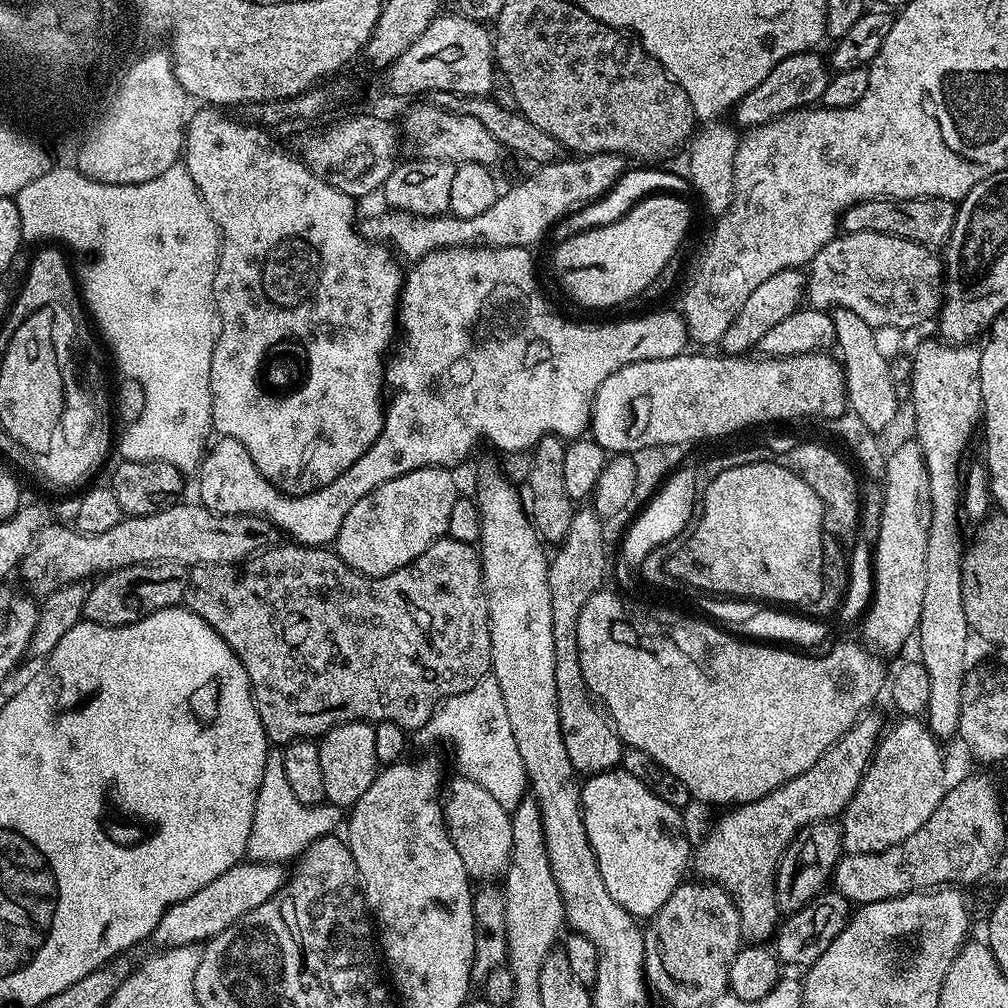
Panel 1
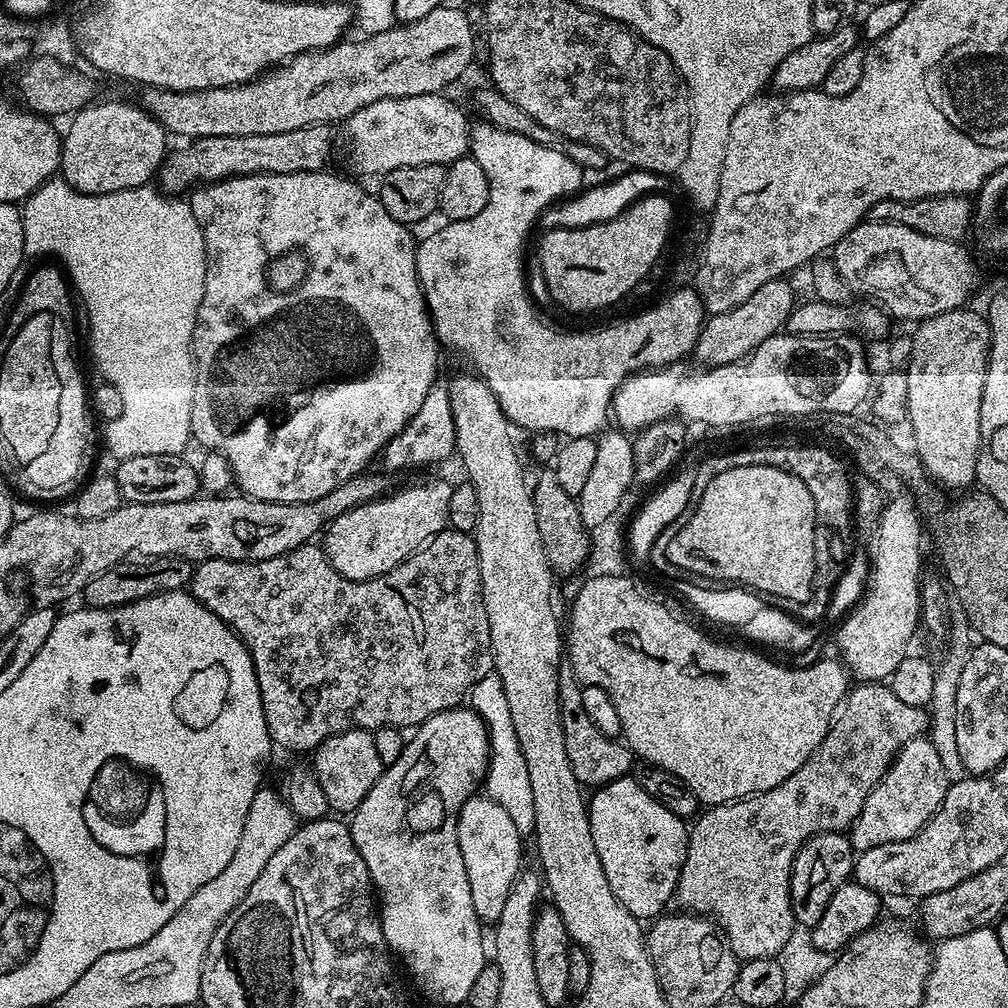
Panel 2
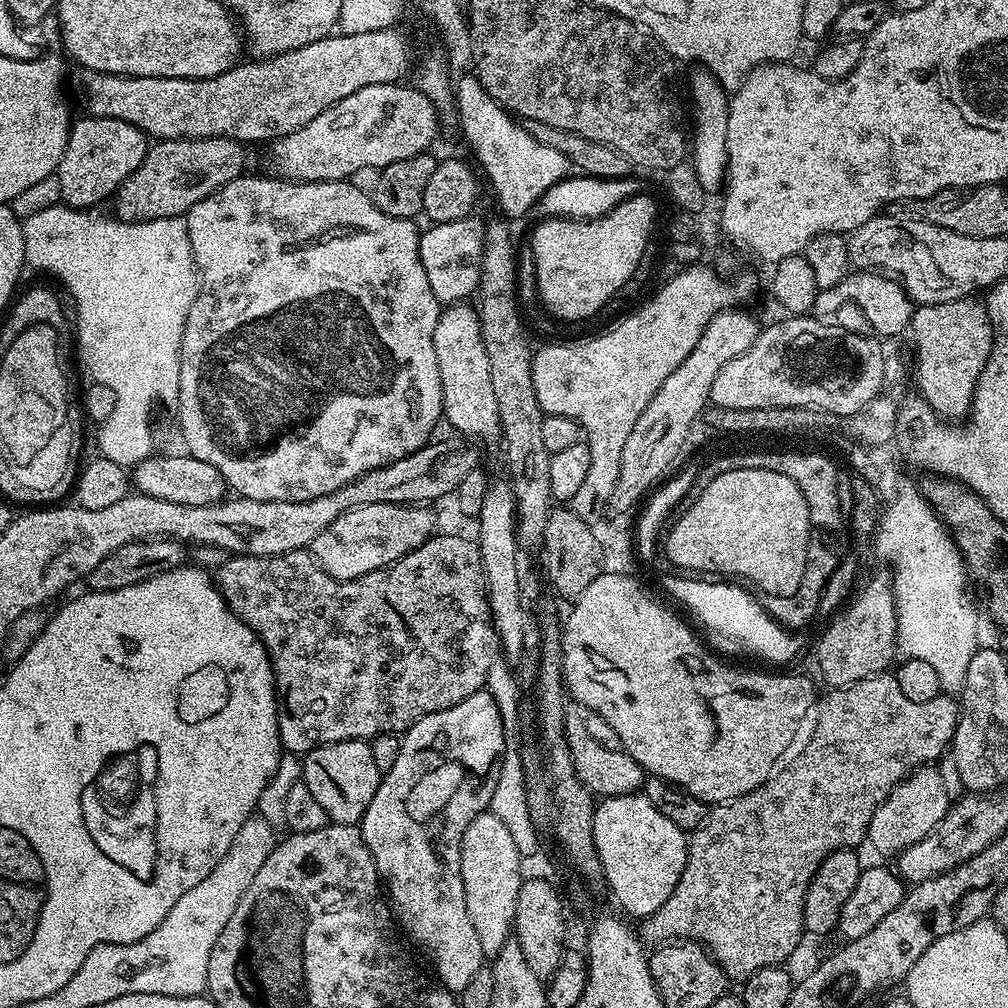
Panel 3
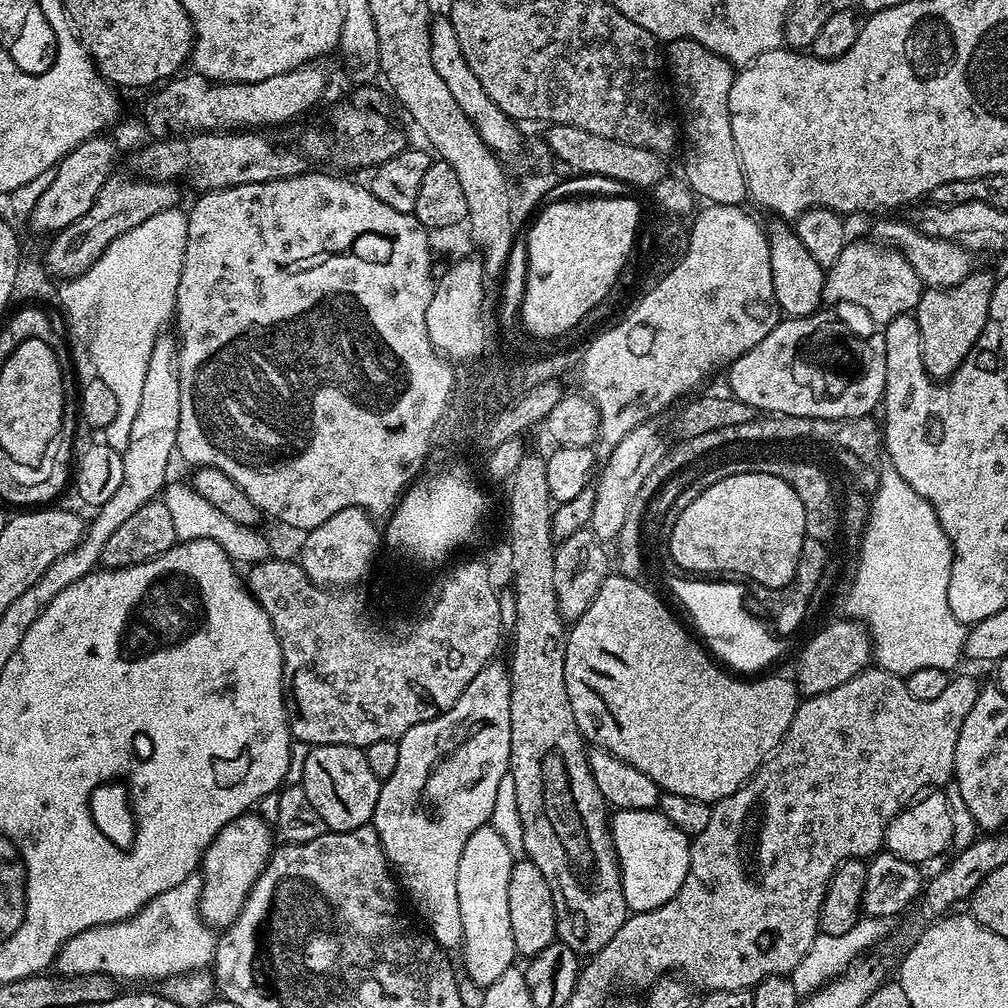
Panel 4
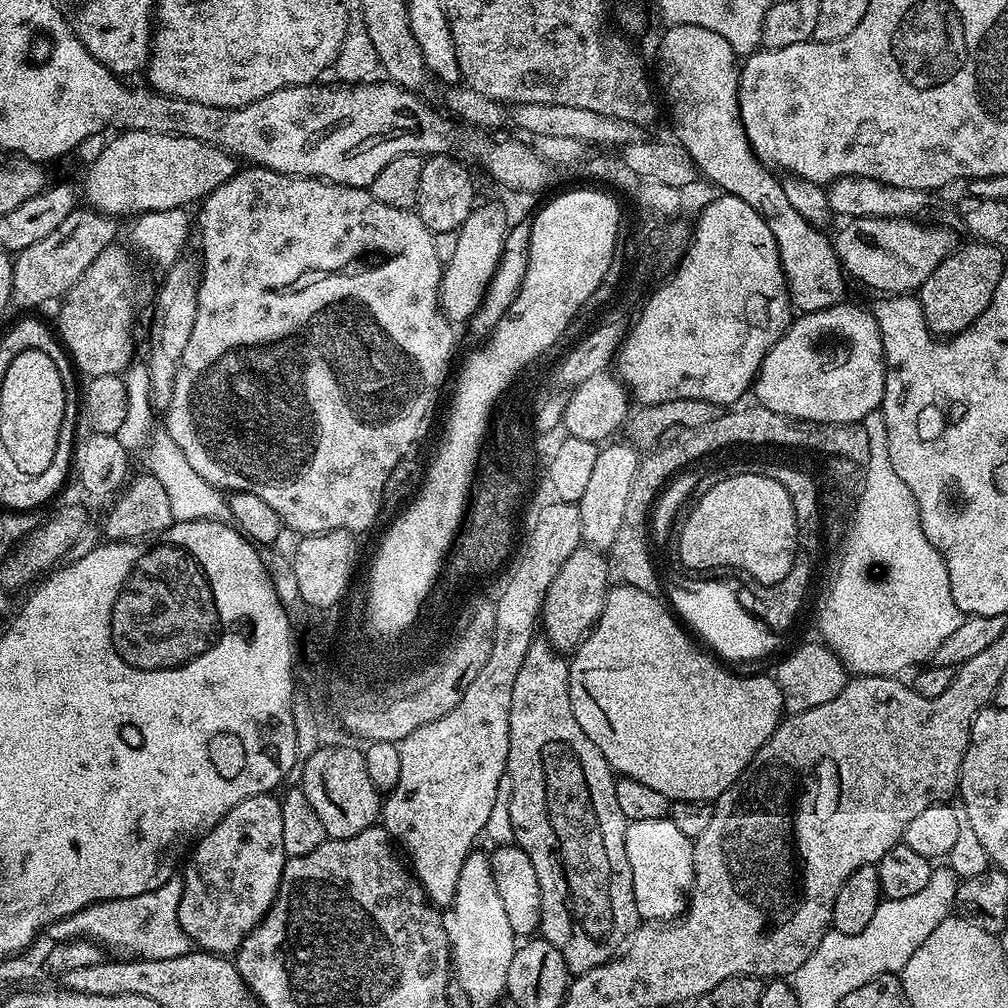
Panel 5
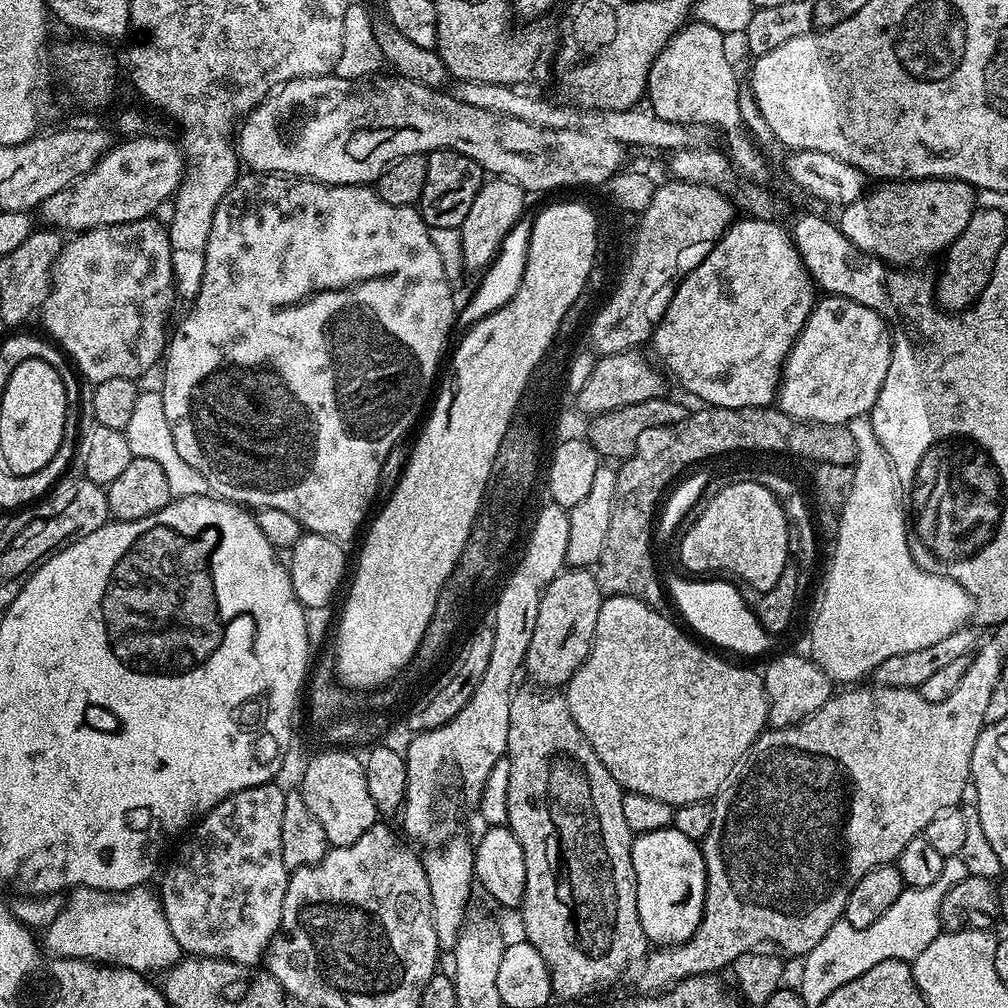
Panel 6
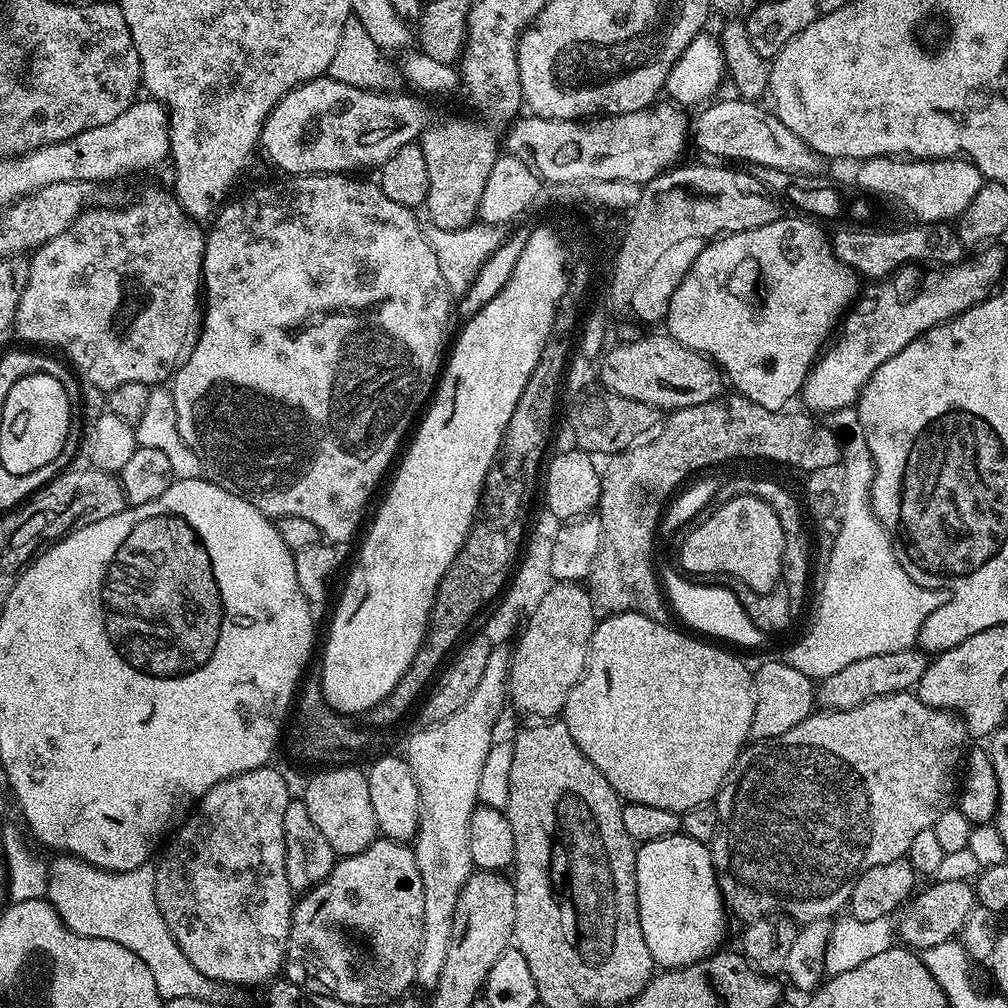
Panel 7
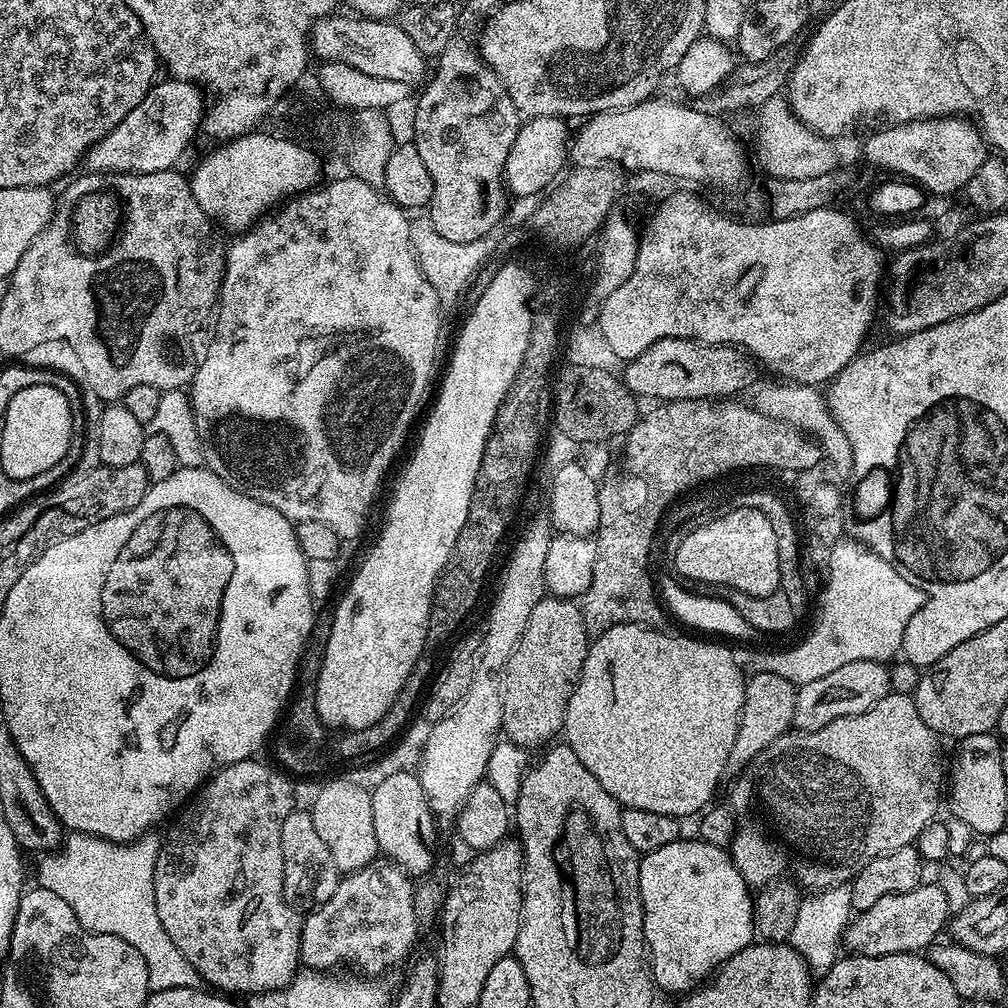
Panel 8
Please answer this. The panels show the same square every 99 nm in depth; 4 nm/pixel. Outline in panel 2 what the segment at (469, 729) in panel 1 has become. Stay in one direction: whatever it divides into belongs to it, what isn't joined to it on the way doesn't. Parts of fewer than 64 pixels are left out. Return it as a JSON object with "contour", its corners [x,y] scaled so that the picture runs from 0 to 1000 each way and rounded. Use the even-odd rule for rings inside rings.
{"contour":[[[489,669],[478,673],[468,682],[466,701],[479,712],[484,721],[484,741],[486,753],[479,781],[484,793],[494,796],[506,811],[506,815],[514,819],[517,830],[524,831],[531,826],[530,788],[526,784],[526,768],[522,768],[522,752],[518,752],[518,740],[514,740],[514,728],[510,728],[510,715],[506,712],[506,700],[502,696],[502,685],[498,685],[495,671]]]}

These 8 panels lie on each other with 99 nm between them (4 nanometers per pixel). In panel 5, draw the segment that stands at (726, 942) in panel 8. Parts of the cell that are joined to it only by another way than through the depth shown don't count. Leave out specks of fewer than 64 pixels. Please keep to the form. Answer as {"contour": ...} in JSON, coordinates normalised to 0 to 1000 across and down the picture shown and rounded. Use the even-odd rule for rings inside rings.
{"contour":[[[662,813],[624,816],[621,823],[621,851],[629,871],[629,895],[639,915],[666,915],[680,908],[688,875],[688,834]]]}

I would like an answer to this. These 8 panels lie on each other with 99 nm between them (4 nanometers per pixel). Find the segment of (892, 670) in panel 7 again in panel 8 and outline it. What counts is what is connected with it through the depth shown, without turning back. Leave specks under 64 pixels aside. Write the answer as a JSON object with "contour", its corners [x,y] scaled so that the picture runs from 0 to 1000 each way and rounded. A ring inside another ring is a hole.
{"contour":[[[871,655],[839,657],[839,661],[819,669],[819,673],[808,673],[808,677],[793,680],[788,696],[787,719],[795,726],[803,726],[819,720],[819,716],[827,716],[827,712],[839,712],[839,708],[855,708],[855,704],[863,704],[863,700],[875,696],[875,692],[886,686],[881,662],[880,658]]]}

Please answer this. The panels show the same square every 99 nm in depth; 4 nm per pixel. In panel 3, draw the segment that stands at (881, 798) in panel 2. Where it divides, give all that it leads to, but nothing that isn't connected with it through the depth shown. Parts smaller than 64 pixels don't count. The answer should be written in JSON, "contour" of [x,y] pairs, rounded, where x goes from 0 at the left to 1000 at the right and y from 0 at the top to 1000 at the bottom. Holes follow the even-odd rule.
{"contour":[[[932,761],[911,762],[873,797],[871,804],[867,804],[867,812],[863,812],[861,820],[860,836],[865,836],[867,844],[888,850],[927,824],[931,815],[935,815],[935,812],[940,807],[941,801],[942,795],[935,781]]]}

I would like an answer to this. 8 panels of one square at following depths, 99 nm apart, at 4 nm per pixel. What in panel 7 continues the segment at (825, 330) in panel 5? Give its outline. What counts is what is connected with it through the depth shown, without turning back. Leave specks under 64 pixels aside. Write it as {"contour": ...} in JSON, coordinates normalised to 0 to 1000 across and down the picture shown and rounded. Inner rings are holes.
{"contour":[[[992,244],[969,249],[965,258],[956,256],[951,262],[918,269],[921,270],[918,274],[909,274],[908,261],[899,262],[881,277],[870,281],[870,286],[859,287],[857,295],[855,290],[836,314],[835,324],[827,336],[810,354],[810,360],[802,368],[793,391],[793,396],[798,397],[797,404],[807,411],[822,411],[846,404],[859,379],[863,379],[867,367],[871,367],[875,359],[887,355],[891,347],[919,327],[962,308],[983,294],[997,277],[996,250],[988,245]]]}

